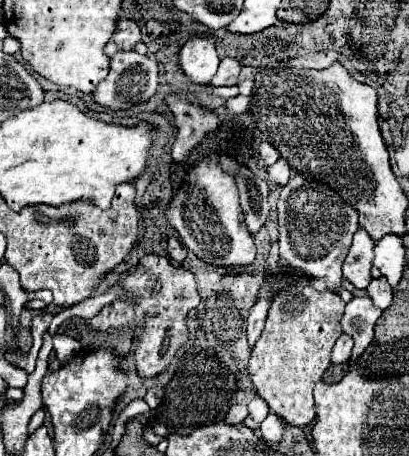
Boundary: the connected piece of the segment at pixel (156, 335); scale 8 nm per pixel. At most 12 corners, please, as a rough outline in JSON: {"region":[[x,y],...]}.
{"region":[[146,254],[94,330],[134,328],[138,376],[152,378],[188,340],[201,301],[194,274]]}

